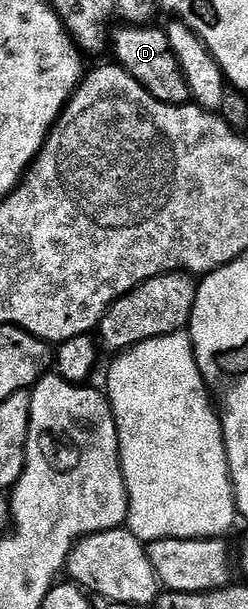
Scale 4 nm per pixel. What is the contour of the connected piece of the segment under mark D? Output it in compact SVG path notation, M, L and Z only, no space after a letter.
M126 24L118 27L120 28L111 35L111 51L115 53L116 64L162 103L171 106L188 104L191 91L180 69L180 63L172 53L166 32L162 28L155 29L153 25Z

